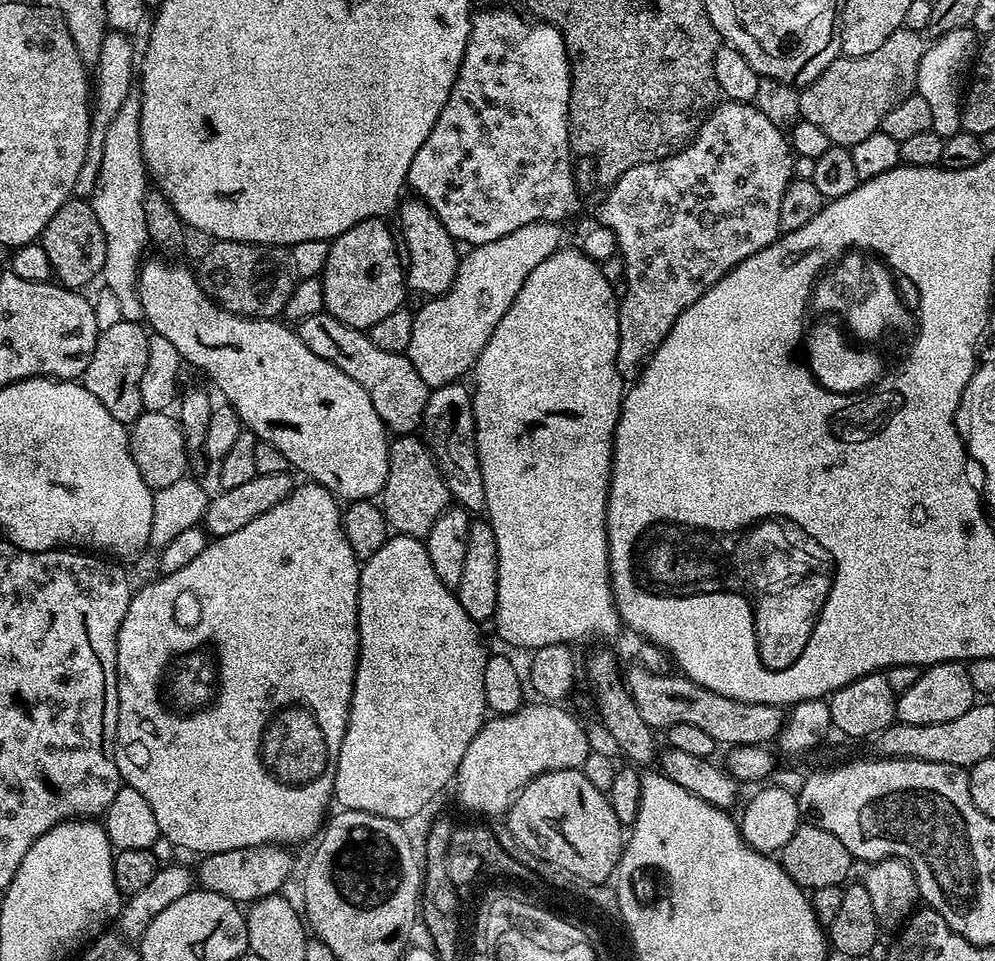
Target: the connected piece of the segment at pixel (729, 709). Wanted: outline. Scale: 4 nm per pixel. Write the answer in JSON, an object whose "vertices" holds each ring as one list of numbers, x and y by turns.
{"vertices":[[633,666,626,672,626,685,639,714,655,730,667,730,675,724,698,726,705,734,710,734,718,746,768,746,779,741,780,731,784,729,786,712,779,704,755,704,754,702,738,702,734,698,726,698,722,694,714,694,714,690,706,690,706,686,698,686,698,682,689,680,683,674,659,676,650,670]]}

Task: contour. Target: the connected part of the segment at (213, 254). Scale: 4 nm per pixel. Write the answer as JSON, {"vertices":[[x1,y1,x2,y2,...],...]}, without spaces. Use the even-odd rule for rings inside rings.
{"vertices":[[217,240,209,243,204,257,198,267,198,279,202,290,227,312,236,316,250,316,253,320,271,320,283,313,286,302,296,290,298,277,292,270,292,253,287,247,273,246,271,244,247,244,233,240]]}

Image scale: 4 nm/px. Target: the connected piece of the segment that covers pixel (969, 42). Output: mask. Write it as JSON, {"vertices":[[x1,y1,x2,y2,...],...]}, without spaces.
{"vertices":[[971,27,950,30,945,36,935,37,925,47,918,62,916,92,926,98,932,115,932,131,945,138,962,130,962,114,966,95,966,77,978,52,978,36]]}

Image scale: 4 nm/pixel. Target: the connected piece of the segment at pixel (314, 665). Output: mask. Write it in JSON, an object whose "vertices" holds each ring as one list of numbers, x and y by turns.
{"vertices":[[304,482,301,488,300,485,293,487,292,493,278,506,266,510,266,514,258,514,254,522,234,530,234,534,215,537,206,550,202,550,194,562,182,566,182,570,161,575,161,580,135,589,116,639,116,765,121,781,150,802,161,836,170,838,177,850,185,848,188,852,207,854,259,844,293,846,303,840,311,841,321,831,329,815,328,803,331,805,334,800,338,750,342,750,342,738,346,734,356,659,360,657,358,590,361,567,354,550,350,550,350,542,346,542,342,508,337,497,320,484]]}

